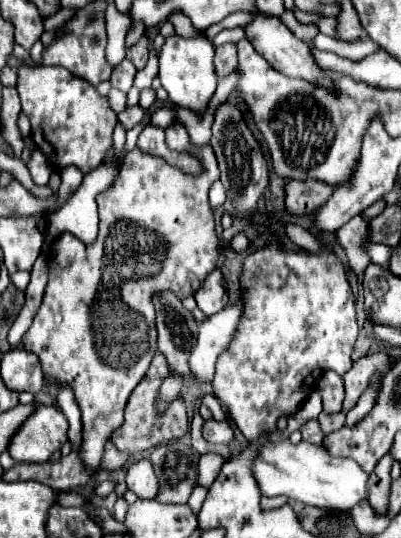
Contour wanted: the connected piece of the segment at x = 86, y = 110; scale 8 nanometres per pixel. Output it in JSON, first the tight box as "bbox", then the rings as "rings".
{"bbox":[17,67,117,175],"rings":[[[19,67],[17,91],[23,113],[31,121],[31,139],[47,155],[53,169],[77,167],[83,175],[99,167],[113,147],[117,115],[93,85],[69,75],[63,67]]]}

